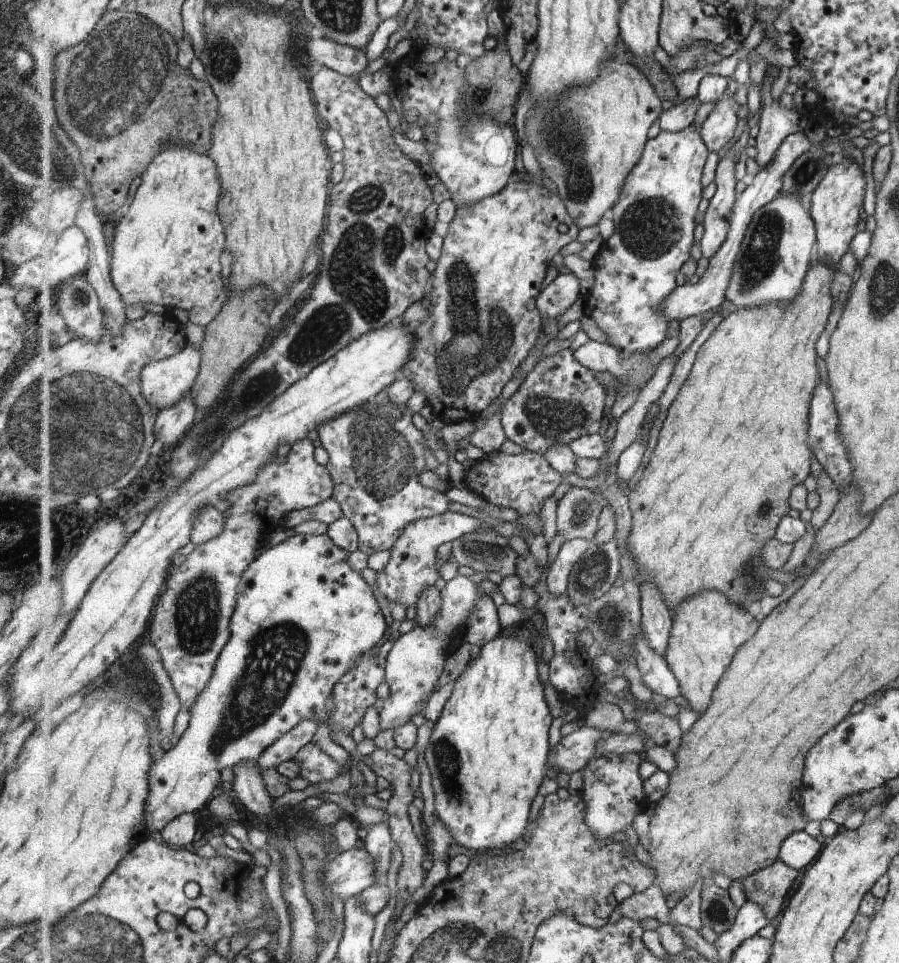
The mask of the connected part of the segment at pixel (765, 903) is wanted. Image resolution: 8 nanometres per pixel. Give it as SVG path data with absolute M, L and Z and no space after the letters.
M779 859L770 867L754 872L740 882L745 884L749 899L757 902L765 910L767 918L774 922L781 917L789 890L793 888L793 882L799 878L799 874L801 872Z

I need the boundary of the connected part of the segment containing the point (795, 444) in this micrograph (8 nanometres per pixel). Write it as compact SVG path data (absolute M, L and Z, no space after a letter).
M817 256L812 263L803 284L803 290L797 294L797 298L790 304L765 304L765 306L739 308L725 316L713 331L713 334L703 343L697 353L697 358L683 388L679 391L675 402L667 413L664 425L660 430L660 437L643 476L633 489L630 496L630 510L632 511L633 530L628 538L628 545L634 560L638 563L638 570L649 572L648 582L657 584L661 594L665 596L669 608L675 611L683 600L689 596L695 597L703 590L719 590L727 594L731 602L735 602L739 608L749 608L753 602L761 600L765 595L764 586L769 578L769 568L763 560L763 546L776 538L777 528L781 520L791 512L790 496L793 488L803 484L805 478L811 474L813 466L813 452L810 442L807 442L809 434L809 416L813 397L819 386L819 370L817 370L817 340L821 338L827 320L833 312L832 299L833 282L835 282L836 266L831 262L822 262Z

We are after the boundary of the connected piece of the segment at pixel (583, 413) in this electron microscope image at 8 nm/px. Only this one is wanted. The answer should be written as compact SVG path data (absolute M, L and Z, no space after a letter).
M567 347L544 357L523 379L502 410L502 424L509 440L543 455L557 444L569 445L581 436L599 432L608 390L597 382L595 372L585 368L575 354L576 350Z

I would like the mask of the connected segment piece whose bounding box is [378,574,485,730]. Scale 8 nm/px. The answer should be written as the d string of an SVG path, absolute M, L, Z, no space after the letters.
M455 575L439 592L439 596L443 596L443 604L440 604L441 612L435 616L435 622L425 628L417 626L394 642L386 661L386 684L390 694L378 712L380 730L394 729L409 722L415 712L423 714L423 702L427 702L432 692L437 690L443 676L449 642L455 638L457 630L467 627L477 602L485 596L479 584L473 582L473 577Z

